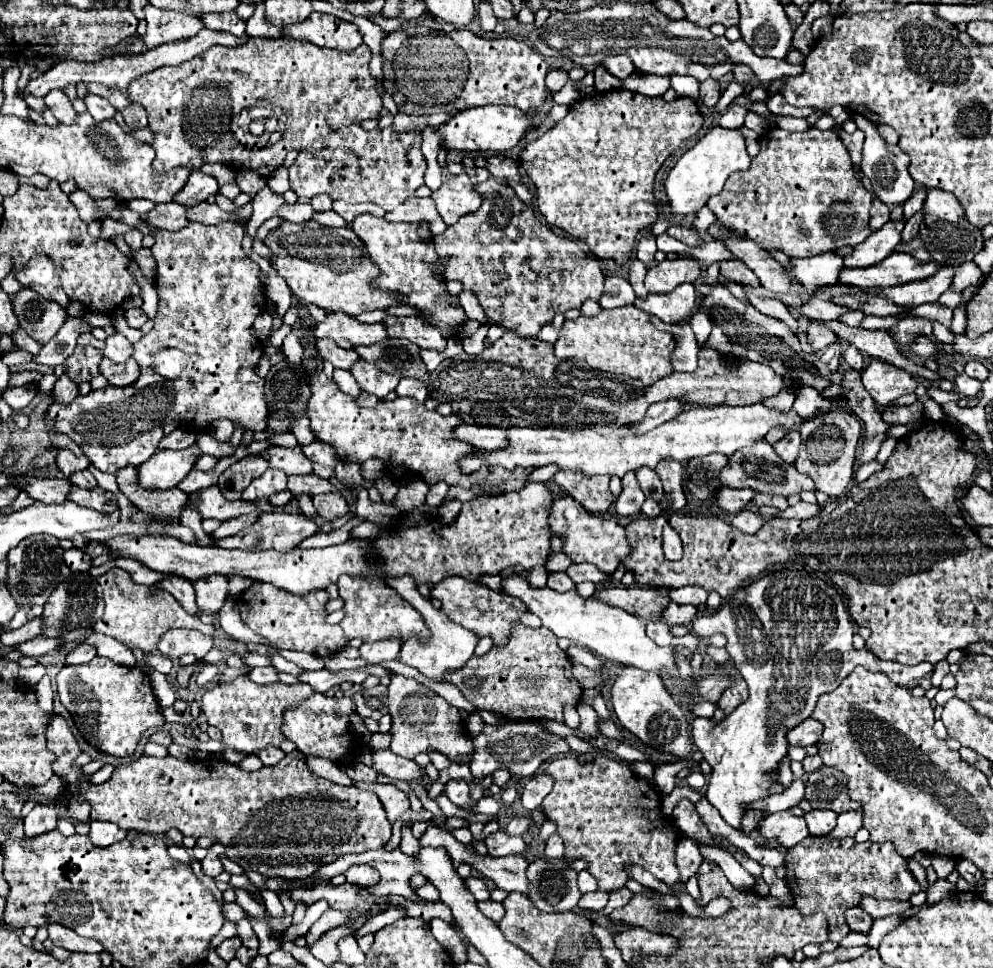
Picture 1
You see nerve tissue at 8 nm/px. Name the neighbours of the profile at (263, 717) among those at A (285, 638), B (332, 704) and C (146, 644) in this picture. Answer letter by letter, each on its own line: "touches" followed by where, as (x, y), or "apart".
A: apart
B: touches (284, 712)
C: apart

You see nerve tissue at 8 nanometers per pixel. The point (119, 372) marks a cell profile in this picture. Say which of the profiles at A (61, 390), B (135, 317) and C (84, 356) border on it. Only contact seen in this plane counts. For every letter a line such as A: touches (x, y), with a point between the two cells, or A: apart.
A: apart
B: apart
C: touches (99, 365)

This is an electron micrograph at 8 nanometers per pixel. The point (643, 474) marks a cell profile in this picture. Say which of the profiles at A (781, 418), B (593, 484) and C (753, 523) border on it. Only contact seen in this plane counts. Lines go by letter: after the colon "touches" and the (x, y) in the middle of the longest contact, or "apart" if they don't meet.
A: touches (644, 466)
B: apart
C: apart

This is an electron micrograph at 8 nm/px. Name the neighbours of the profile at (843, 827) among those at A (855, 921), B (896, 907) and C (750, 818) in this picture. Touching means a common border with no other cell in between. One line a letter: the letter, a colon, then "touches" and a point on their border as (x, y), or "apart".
A: apart
B: apart
C: apart

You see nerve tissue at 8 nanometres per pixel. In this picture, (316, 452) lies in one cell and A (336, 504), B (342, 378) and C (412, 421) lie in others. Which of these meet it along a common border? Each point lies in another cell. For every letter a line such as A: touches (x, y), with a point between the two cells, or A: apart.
A: apart
B: apart
C: touches (330, 445)

